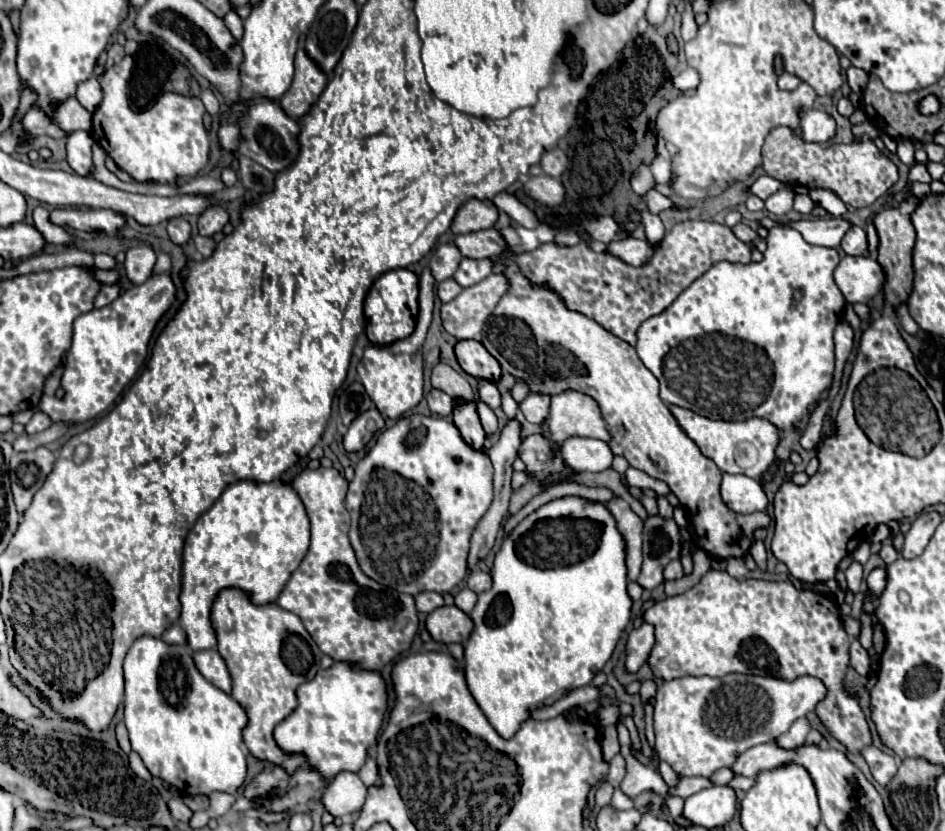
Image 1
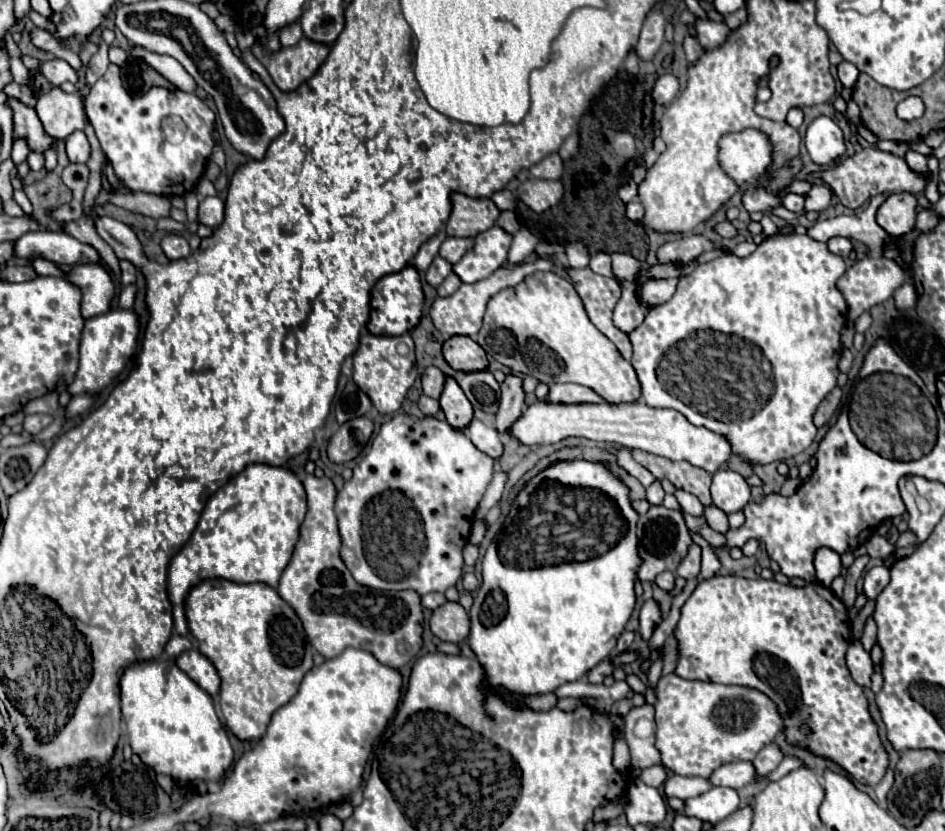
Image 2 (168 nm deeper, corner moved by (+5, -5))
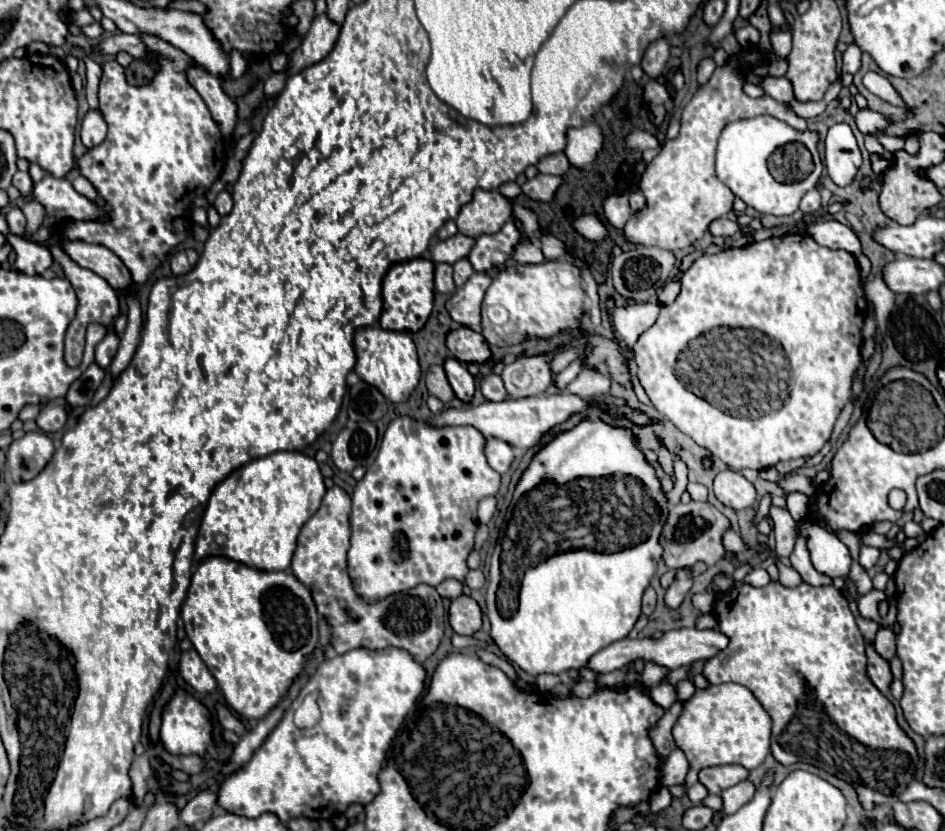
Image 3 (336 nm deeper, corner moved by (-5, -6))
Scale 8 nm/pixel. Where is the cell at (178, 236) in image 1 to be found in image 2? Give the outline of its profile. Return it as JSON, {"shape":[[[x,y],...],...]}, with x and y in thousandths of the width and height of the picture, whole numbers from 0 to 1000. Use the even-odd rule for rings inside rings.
{"shape":[[[179,280],[172,290],[170,290],[172,304],[177,307],[179,314],[187,314],[187,312],[196,312],[198,307],[202,307],[202,297],[198,292],[198,288],[194,283],[187,280]]]}

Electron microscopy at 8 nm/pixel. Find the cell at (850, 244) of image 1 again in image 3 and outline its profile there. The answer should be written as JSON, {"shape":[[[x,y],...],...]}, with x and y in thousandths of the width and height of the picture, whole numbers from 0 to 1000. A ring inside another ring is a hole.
{"shape":[[[869,265],[865,270],[860,270],[858,274],[854,274],[854,282],[860,284],[860,289],[869,296],[881,298],[881,301],[896,301],[903,308],[911,306],[911,291],[907,286],[907,282],[884,265]]]}

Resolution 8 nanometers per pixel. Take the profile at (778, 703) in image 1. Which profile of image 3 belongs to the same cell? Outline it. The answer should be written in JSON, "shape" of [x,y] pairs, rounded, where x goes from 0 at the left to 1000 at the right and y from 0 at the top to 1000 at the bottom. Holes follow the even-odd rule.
{"shape":[[[759,823],[738,828],[735,835],[723,845],[723,854],[712,874],[712,888],[729,915],[729,931],[723,946],[710,948],[712,958],[721,958],[744,924],[763,919],[784,919],[793,927],[805,922],[816,905],[816,862],[805,845],[784,823]]]}

